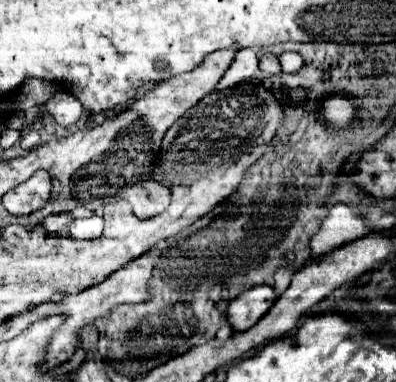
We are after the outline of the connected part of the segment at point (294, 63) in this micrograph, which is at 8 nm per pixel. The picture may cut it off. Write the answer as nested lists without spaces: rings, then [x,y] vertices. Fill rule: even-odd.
[[[284,51],[284,53],[280,53],[280,55],[278,55],[278,61],[280,61],[284,73],[294,73],[294,71],[298,71],[298,69],[302,67],[302,63],[304,63],[302,57],[300,57],[298,53],[294,53],[294,51]]]

